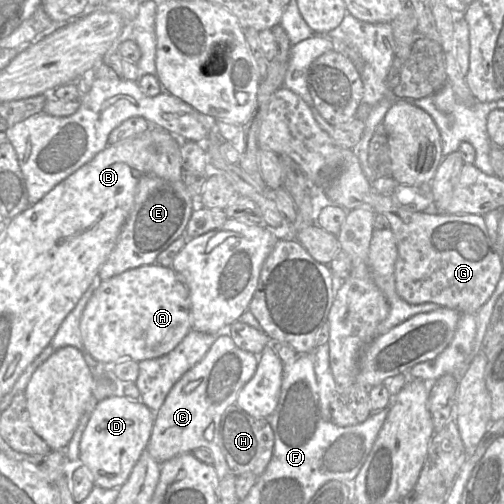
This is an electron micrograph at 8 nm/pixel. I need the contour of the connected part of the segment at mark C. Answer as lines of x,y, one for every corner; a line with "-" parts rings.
219,334
205,356
189,369
173,385
164,403
154,417
154,424
147,450
159,463
178,454
191,453
198,448
208,449
213,456
213,466
219,479
233,474
218,444
218,424
227,407
236,403
237,396
243,386
252,378
258,365
258,355
240,349
230,336

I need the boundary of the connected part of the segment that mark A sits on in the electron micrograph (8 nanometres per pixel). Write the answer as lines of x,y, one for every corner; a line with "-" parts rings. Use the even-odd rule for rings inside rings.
157,263
129,269
102,280
88,301
80,321
84,348
100,365
112,365
125,359
140,362
160,357
173,350
191,330
190,292
185,280
172,267

